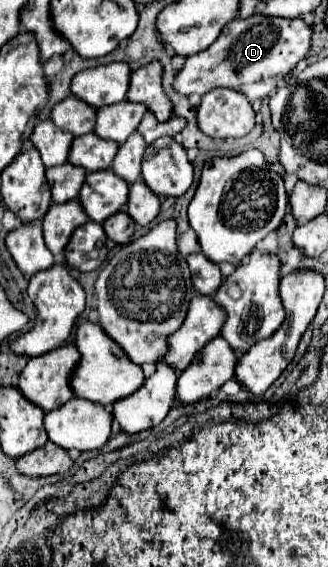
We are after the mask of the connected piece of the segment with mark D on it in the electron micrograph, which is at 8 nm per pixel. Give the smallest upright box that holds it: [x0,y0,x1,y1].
[174,16,312,102]

